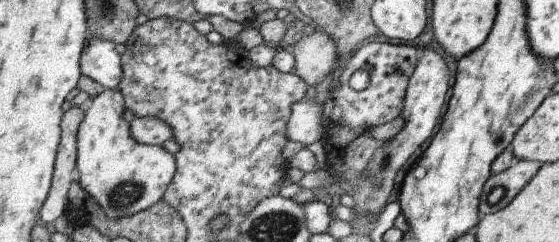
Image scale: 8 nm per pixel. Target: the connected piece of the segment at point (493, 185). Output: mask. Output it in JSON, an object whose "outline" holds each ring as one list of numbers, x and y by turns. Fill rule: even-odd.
{"outline":[[514,160,508,169,496,175,490,174,484,181,478,197,479,212,486,215,504,209,522,191,522,187,536,175,540,167,538,161]]}

